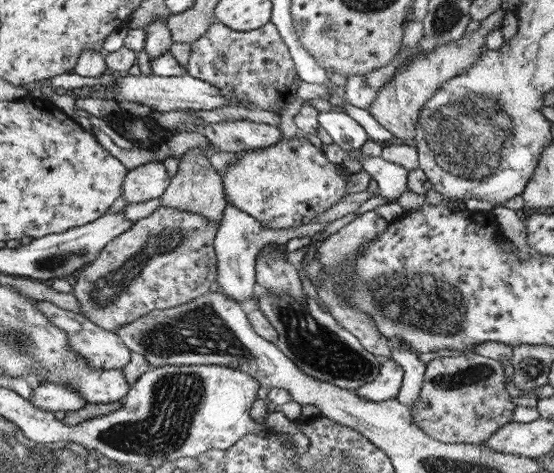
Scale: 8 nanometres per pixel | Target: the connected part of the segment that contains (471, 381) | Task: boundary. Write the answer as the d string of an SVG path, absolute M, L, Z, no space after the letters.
M473 352L435 358L425 364L425 377L418 402L410 407L414 423L441 443L479 444L490 439L501 427L512 423L514 406L505 388L505 366Z

